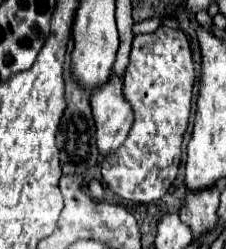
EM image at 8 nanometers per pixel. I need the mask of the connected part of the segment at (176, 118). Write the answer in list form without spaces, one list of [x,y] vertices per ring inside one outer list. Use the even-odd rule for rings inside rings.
[[[160,26],[152,34],[142,34],[134,38],[130,64],[124,76],[124,94],[134,108],[134,124],[124,144],[116,152],[110,152],[102,162],[102,180],[114,194],[134,202],[156,202],[168,192],[180,166],[182,136],[188,128],[194,80],[196,80],[196,72],[190,56],[190,42],[184,32]]]

